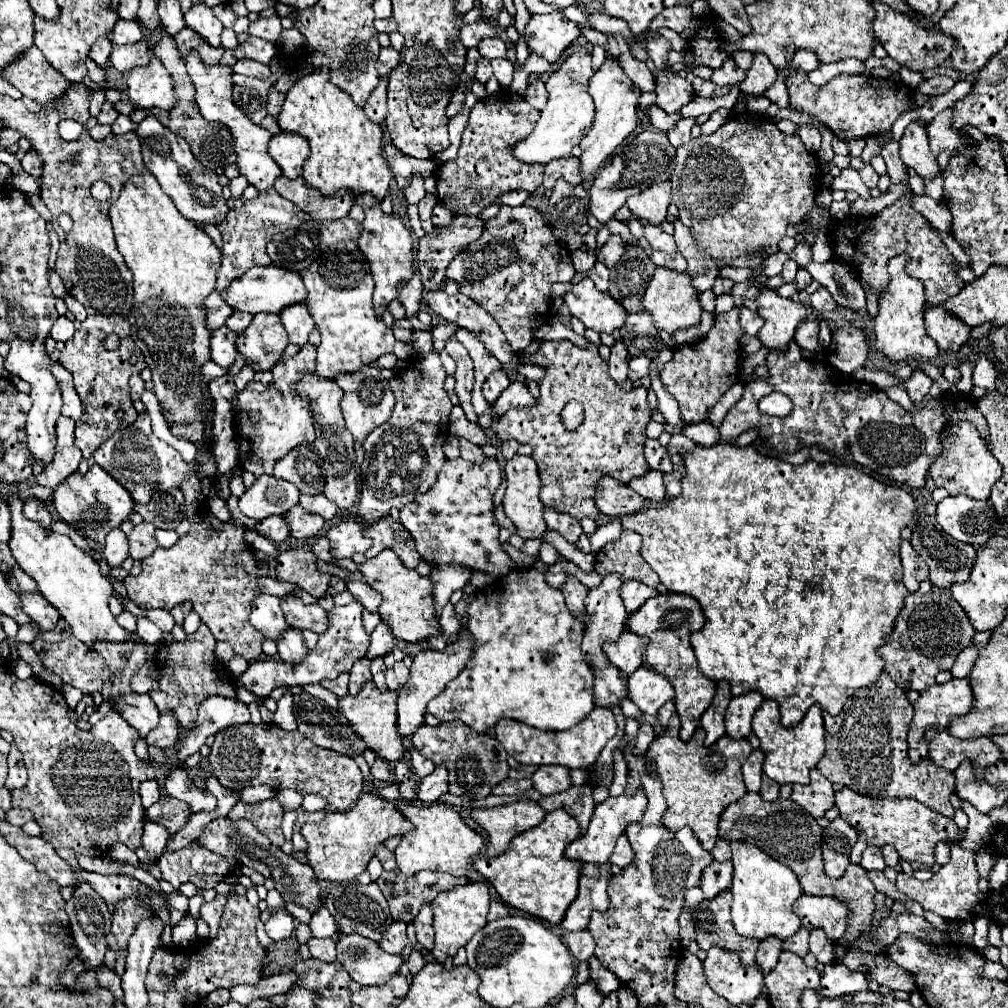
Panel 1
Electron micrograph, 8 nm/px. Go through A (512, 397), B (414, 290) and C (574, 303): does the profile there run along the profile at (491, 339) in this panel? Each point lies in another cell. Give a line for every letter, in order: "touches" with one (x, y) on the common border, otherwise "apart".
A: apart
B: touches (422, 296)
C: apart

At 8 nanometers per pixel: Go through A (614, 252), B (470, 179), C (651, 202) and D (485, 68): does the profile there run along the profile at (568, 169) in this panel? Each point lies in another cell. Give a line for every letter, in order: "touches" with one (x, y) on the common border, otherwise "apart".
A: apart
B: touches (543, 174)
C: apart
D: apart

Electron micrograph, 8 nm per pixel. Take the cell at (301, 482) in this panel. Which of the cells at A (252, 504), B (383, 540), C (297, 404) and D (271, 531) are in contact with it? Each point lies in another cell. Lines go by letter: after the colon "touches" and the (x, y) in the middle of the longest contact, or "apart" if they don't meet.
A: touches (288, 481)
B: apart
C: touches (287, 453)
D: apart

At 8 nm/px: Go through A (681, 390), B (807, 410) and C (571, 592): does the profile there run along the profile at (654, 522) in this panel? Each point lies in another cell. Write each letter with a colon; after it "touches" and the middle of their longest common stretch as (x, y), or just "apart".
A: apart
B: touches (856, 465)
C: apart

